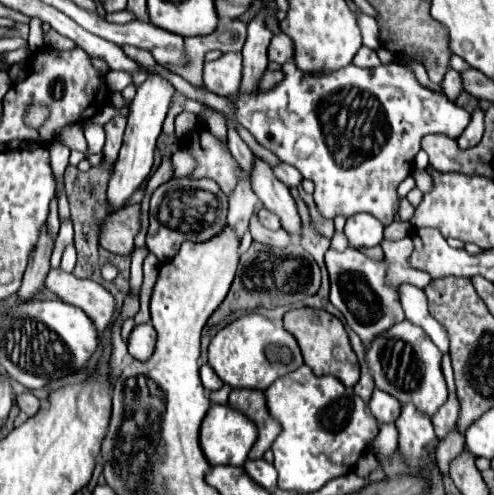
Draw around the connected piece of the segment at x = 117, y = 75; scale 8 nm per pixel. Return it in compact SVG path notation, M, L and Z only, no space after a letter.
M111 70L107 74L107 86L113 90L113 92L121 92L125 86L129 86L132 82L132 76L129 72Z

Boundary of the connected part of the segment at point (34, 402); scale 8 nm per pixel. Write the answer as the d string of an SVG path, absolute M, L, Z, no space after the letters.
M23 392L23 394L19 394L19 408L23 412L27 412L29 416L33 416L39 410L39 400L31 392Z

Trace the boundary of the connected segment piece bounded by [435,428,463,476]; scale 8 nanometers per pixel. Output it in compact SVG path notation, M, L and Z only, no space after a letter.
M457 428L439 442L437 450L435 450L435 460L437 460L437 468L443 476L449 474L449 464L455 456L459 456L459 452L463 452L463 436L457 432Z

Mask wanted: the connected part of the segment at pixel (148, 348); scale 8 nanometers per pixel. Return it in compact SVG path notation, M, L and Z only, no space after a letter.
M139 324L129 336L129 354L137 360L147 360L155 350L157 332L153 324Z

